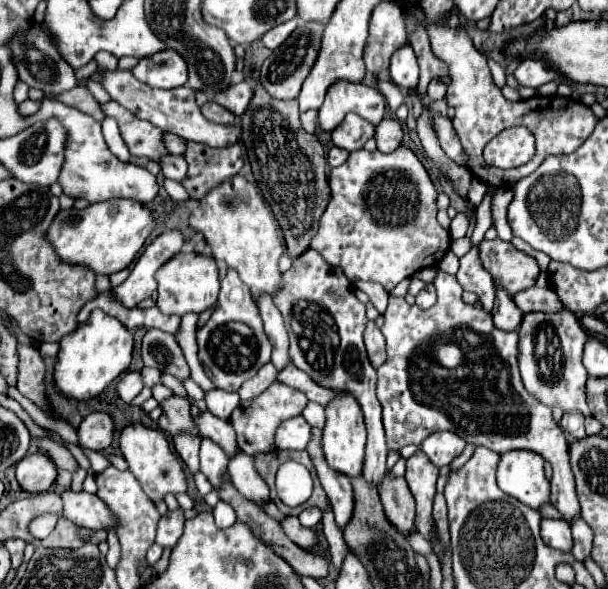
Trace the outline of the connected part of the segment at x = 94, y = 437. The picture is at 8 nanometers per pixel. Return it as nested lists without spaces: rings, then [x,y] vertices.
[[[91,412],[79,424],[79,444],[89,450],[105,450],[111,446],[115,424],[107,412]]]

